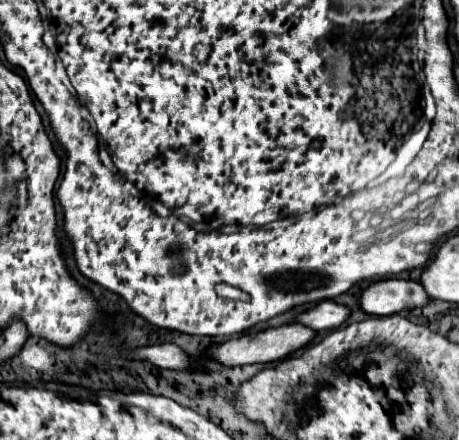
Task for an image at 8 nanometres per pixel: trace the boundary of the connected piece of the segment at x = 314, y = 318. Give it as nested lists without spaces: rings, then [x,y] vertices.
[[[321,302],[315,308],[303,312],[301,316],[297,316],[295,322],[301,322],[317,332],[325,332],[325,330],[333,330],[333,328],[341,328],[341,324],[351,316],[351,310],[343,304],[335,304],[335,302]]]

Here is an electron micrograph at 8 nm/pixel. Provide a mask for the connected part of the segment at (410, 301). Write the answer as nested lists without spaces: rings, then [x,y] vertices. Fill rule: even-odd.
[[[381,280],[363,290],[361,308],[371,316],[399,314],[401,310],[413,310],[429,304],[429,296],[419,282],[413,280]]]

